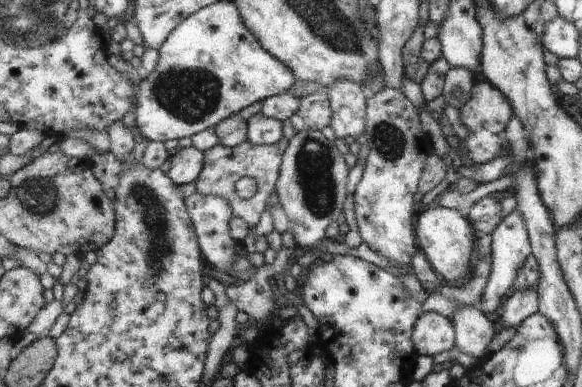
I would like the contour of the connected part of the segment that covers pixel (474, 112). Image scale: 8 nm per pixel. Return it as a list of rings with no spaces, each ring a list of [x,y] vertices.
[[[488,79],[475,83],[468,103],[459,110],[461,122],[469,133],[486,130],[503,133],[514,114],[510,99]]]

